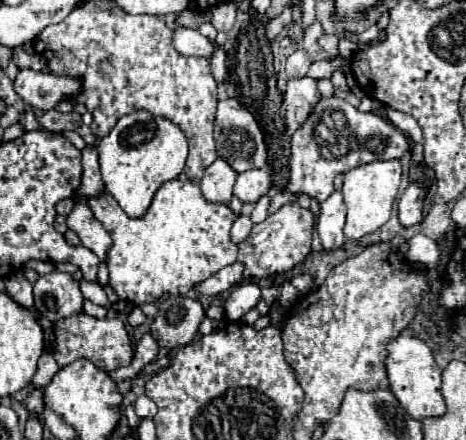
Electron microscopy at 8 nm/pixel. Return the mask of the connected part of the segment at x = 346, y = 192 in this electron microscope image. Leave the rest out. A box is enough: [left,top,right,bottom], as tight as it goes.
[343,160,401,240]

